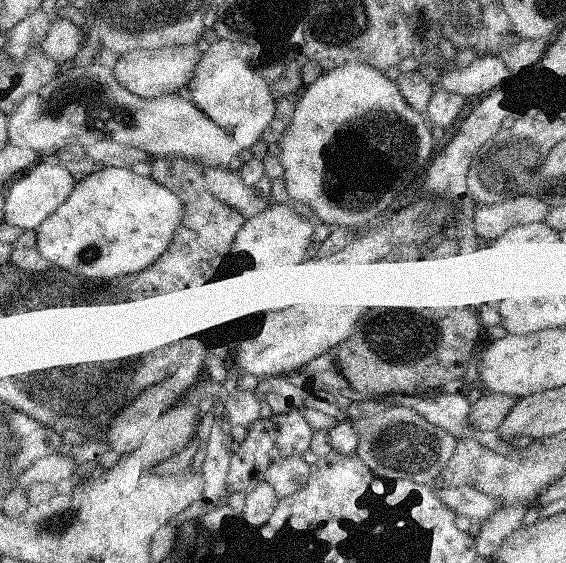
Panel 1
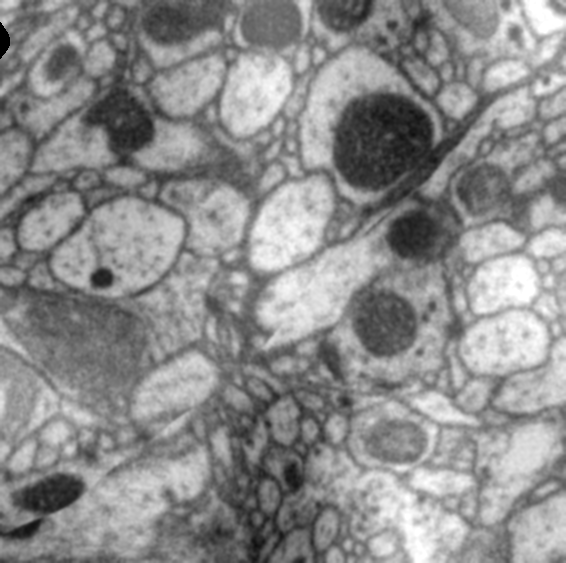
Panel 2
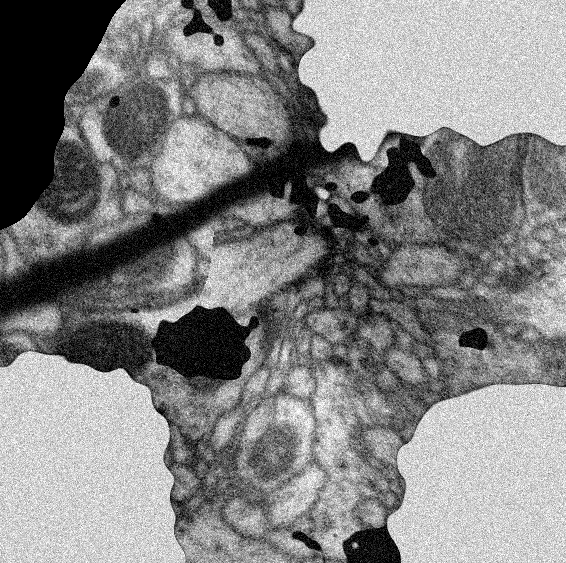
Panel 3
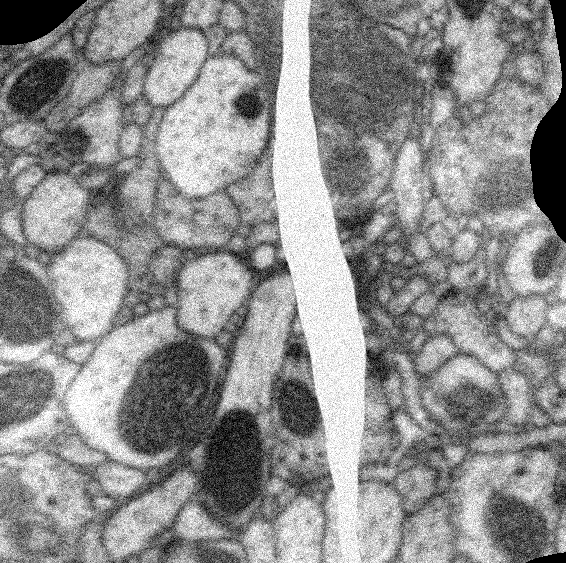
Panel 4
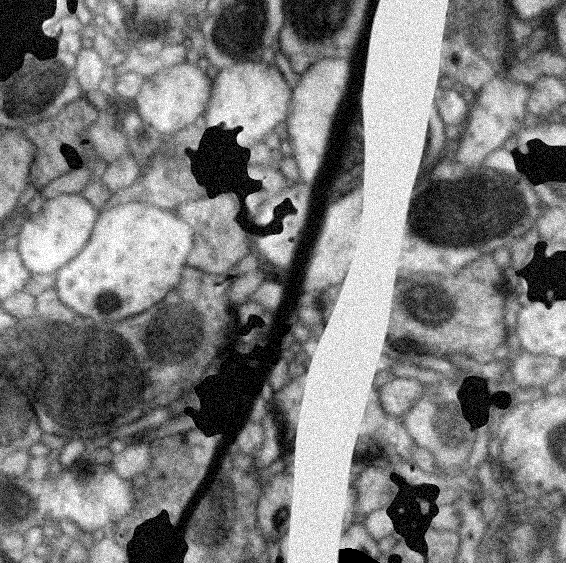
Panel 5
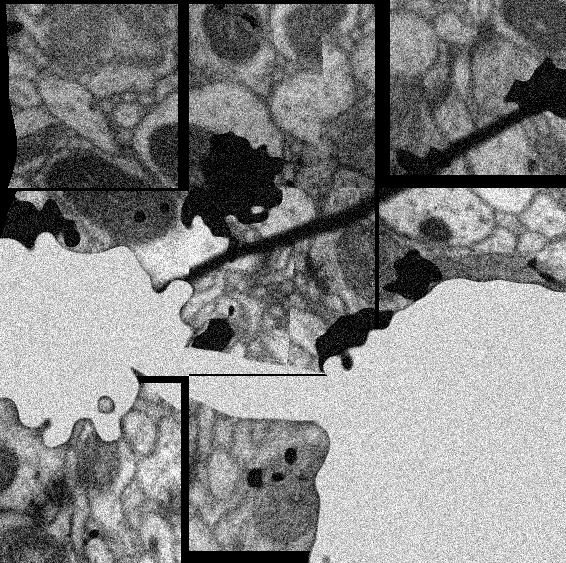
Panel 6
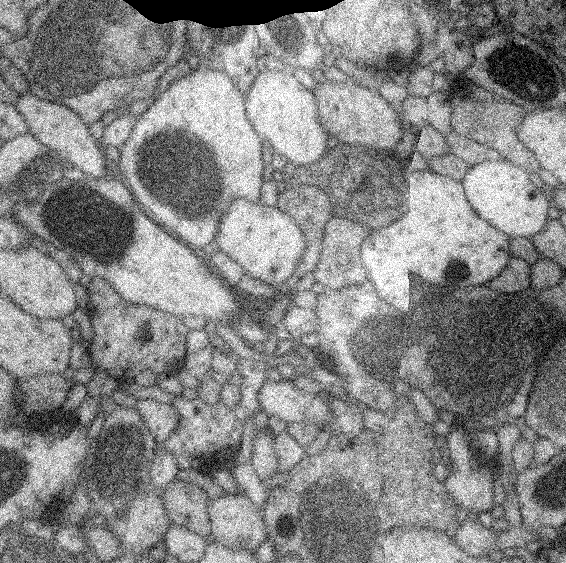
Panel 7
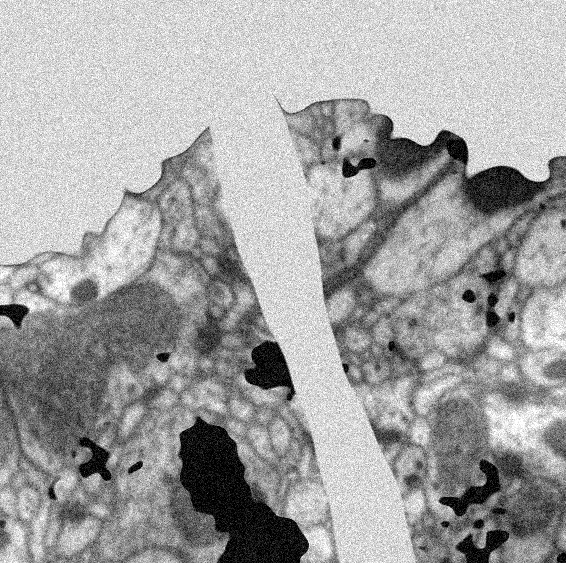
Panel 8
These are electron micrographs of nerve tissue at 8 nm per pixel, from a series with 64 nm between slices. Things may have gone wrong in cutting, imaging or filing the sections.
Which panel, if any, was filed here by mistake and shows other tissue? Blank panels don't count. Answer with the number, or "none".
none

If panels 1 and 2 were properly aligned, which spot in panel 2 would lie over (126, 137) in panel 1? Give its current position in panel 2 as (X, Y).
(140, 163)

